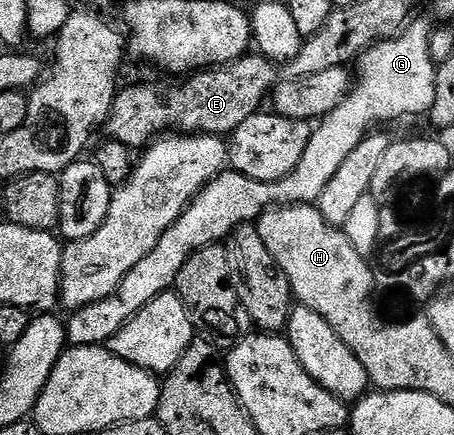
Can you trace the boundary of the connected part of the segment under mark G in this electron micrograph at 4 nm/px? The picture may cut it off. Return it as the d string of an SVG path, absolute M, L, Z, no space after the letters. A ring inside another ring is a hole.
M412 18L411 22L395 38L387 39L383 43L374 43L364 55L359 56L357 60L359 75L357 71L357 78L354 80L351 91L345 97L345 101L341 101L341 105L337 109L333 109L333 113L318 120L317 126L309 137L309 145L305 145L305 153L294 173L286 175L281 181L266 183L265 181L253 181L253 177L245 177L241 173L227 169L213 181L209 181L191 200L191 204L181 213L181 217L177 217L177 221L173 225L169 225L169 229L165 229L165 233L161 233L161 241L157 241L157 245L153 245L150 253L141 257L141 261L137 261L137 265L133 265L133 269L129 269L129 273L125 273L117 290L109 297L105 297L93 305L78 307L66 316L68 344L72 347L101 347L110 344L112 337L128 321L137 317L137 313L141 313L141 309L145 309L145 305L149 305L149 301L172 290L177 273L181 273L185 261L189 261L189 257L193 257L195 251L214 243L223 243L228 235L235 232L235 228L243 223L255 223L262 217L263 212L270 208L285 207L292 203L318 204L325 185L329 185L329 180L337 174L337 169L341 169L345 157L349 157L349 153L353 153L353 149L357 149L357 145L361 145L361 141L367 138L372 129L378 128L375 127L378 123L391 123L394 119L405 118L406 115L426 116L433 105L433 89L435 88L435 72L432 70L433 64L429 53L433 23L419 18Z

